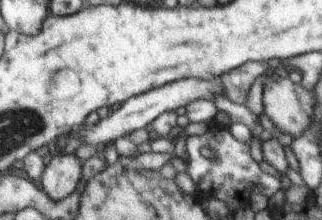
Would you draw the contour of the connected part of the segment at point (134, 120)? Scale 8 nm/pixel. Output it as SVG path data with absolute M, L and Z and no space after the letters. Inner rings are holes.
M187 78L166 83L162 87L156 87L156 89L150 89L146 93L130 97L128 101L124 101L117 110L109 113L105 118L98 119L96 123L84 123L76 131L70 131L64 138L79 138L84 145L94 146L115 142L117 138L145 128L156 117L160 117L162 113L172 110L176 111L179 107L185 107L198 99L210 99L210 101L214 102L216 95L218 97L224 96L224 87L222 87L218 80L204 81L204 79Z

